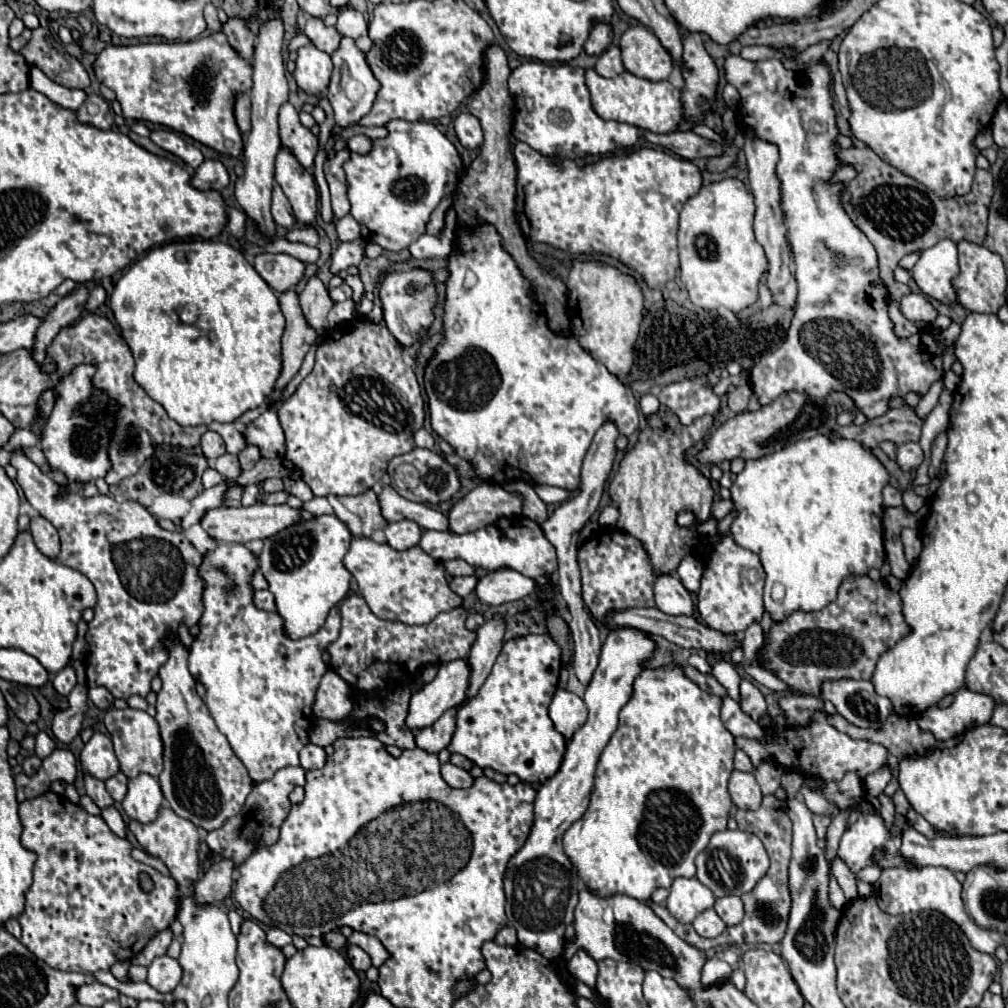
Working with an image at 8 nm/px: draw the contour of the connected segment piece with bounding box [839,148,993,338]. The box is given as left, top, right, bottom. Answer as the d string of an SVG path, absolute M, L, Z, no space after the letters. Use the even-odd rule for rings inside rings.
M849 148L841 150L839 158L845 164L857 168L857 178L847 182L841 196L843 208L849 212L851 220L867 234L879 256L881 280L889 286L889 316L895 322L895 332L899 338L919 332L915 322L907 320L899 310L899 300L911 294L911 288L899 284L893 276L893 270L899 266L899 260L915 250L925 250L929 244L937 244L943 238L953 242L969 240L973 244L983 244L987 234L987 208L993 196L993 176L989 170L981 170L981 176L975 178L973 188L965 196L941 198L933 190L925 188L921 182L899 172L895 166L887 164L871 148Z

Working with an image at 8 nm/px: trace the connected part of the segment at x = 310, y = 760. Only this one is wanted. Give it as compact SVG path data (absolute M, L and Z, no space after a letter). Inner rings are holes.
M305 744L305 748L299 752L299 758L303 770L315 770L325 766L325 750L315 744Z

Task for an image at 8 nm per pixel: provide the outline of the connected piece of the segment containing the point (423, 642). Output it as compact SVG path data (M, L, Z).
M349 594L341 604L341 632L339 638L329 644L331 654L329 668L335 670L351 690L387 696L385 688L389 680L399 680L405 672L417 672L427 664L445 664L457 658L465 658L477 640L477 632L465 626L465 620L475 614L473 608L457 606L449 612L441 612L425 626L407 626L401 622L389 622L377 618L361 594Z

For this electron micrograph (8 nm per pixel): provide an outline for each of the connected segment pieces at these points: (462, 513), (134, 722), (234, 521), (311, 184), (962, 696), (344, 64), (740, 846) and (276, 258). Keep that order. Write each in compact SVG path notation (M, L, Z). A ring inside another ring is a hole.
M481 482L467 496L463 496L447 514L451 532L465 534L497 522L499 518L519 516L523 496L507 492L495 482Z
M109 708L109 710L105 710L103 724L115 746L115 756L121 764L121 772L127 778L137 778L139 774L149 774L149 776L157 778L163 772L163 740L161 740L159 724L155 718L151 718L143 710Z
M253 504L253 506L239 506L239 508L213 508L207 510L205 516L201 518L201 526L215 538L217 542L235 542L235 544L245 544L251 540L265 540L269 536L275 536L277 532L289 528L291 524L297 524L303 520L303 510L293 508L289 504L279 504L279 506L267 506L267 504Z
M281 148L275 164L275 180L283 188L293 206L295 220L303 226L313 226L317 218L317 186L313 176L295 160L295 156Z
M961 688L955 692L951 706L927 708L917 716L917 724L921 730L933 732L937 740L949 740L963 734L965 730L987 724L993 716L993 708L995 700L991 696Z
M343 38L341 40L341 48L337 52L333 52L331 58L333 58L335 70L333 70L333 76L331 76L331 84L329 84L329 94L327 96L329 96L329 102L331 102L333 112L335 112L335 122L339 126L347 128L347 126L357 124L373 108L373 102L377 98L377 92L379 92L381 84L375 78L375 74L371 72L365 54L355 46L353 40Z
M723 830L723 832L715 832L715 834L711 836L709 846L697 856L697 880L701 880L717 898L727 896L727 894L737 894L737 896L741 896L741 894L751 892L751 890L755 888L755 884L767 874L767 870L769 870L769 856L767 856L767 852L765 852L763 842L761 842L755 834L743 832L743 830ZM715 850L725 850L729 856L737 856L737 858L739 858L739 874L733 878L733 890L727 888L727 886L723 886L723 882L711 880L711 874L709 874L709 870L707 870L707 860L709 860L709 856L711 856Z
M257 254L255 270L275 292L281 294L301 282L305 264L287 254Z

